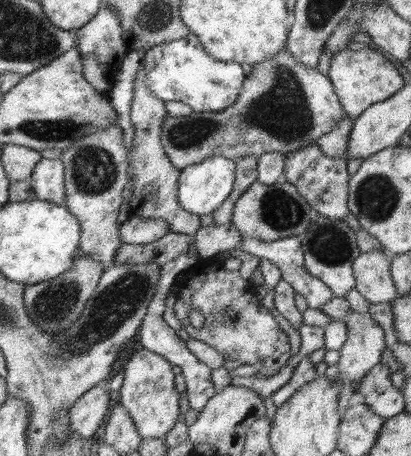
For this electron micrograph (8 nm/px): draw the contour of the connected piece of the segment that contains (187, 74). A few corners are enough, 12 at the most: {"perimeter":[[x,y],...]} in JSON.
{"perimeter":[[194,33],[148,49],[153,96],[223,112],[246,77]]}

